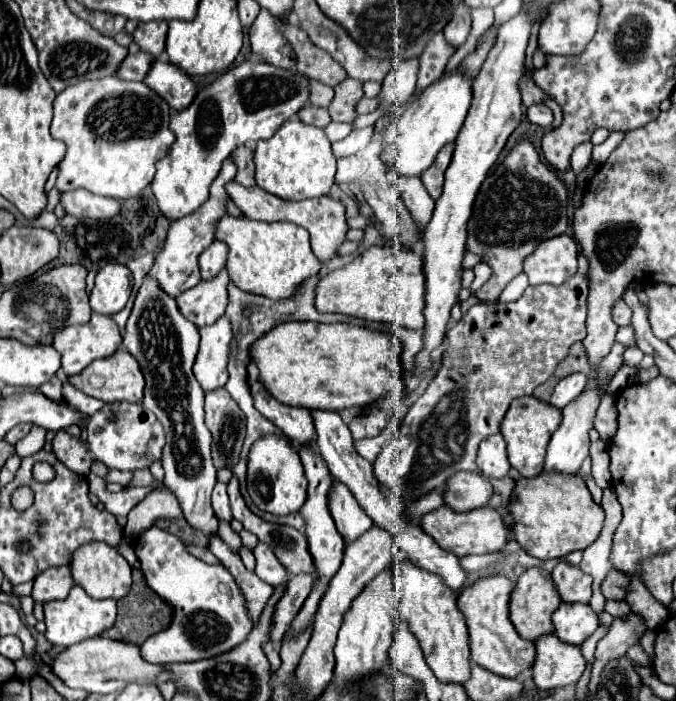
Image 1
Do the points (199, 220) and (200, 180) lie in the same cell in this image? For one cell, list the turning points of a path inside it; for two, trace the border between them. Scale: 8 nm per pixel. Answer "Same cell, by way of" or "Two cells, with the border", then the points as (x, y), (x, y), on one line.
Two cells, with the border (173, 222), (183, 218), (183, 216), (192, 214), (207, 202), (210, 196), (211, 184), (219, 175), (223, 162), (228, 159)

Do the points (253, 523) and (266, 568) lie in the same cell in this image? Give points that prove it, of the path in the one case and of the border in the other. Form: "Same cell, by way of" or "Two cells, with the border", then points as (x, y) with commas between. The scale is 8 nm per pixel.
Two cells, with the border (258, 541), (263, 541), (272, 548), (275, 556), (278, 556), (278, 559), (287, 569), (289, 576)

